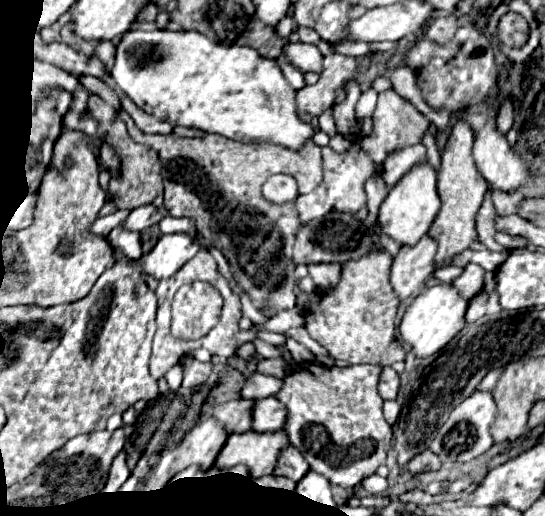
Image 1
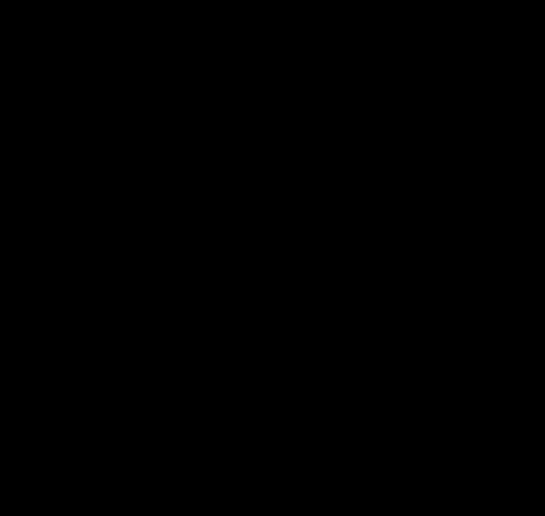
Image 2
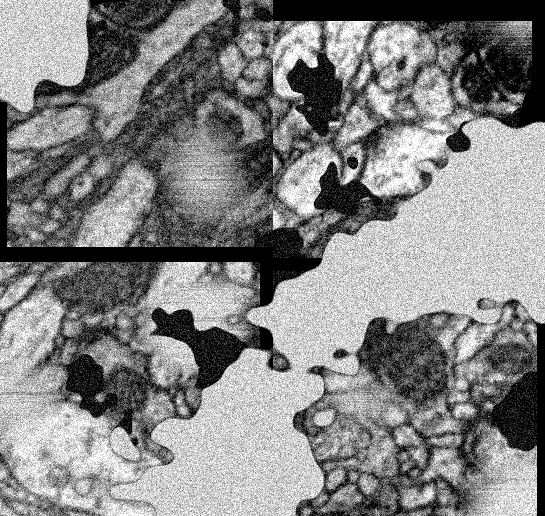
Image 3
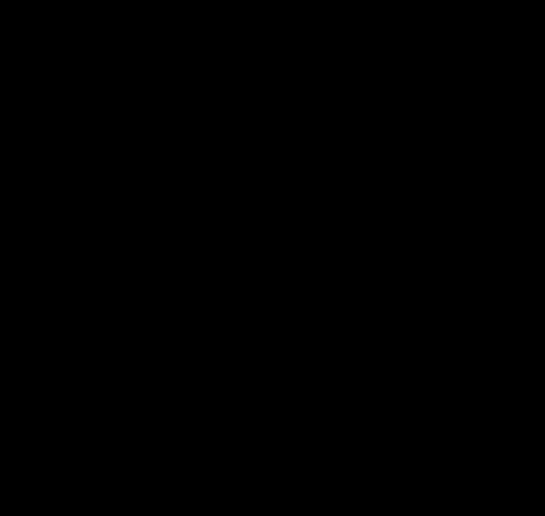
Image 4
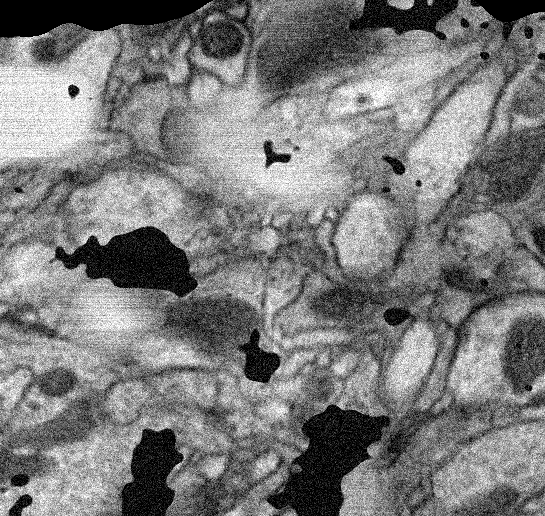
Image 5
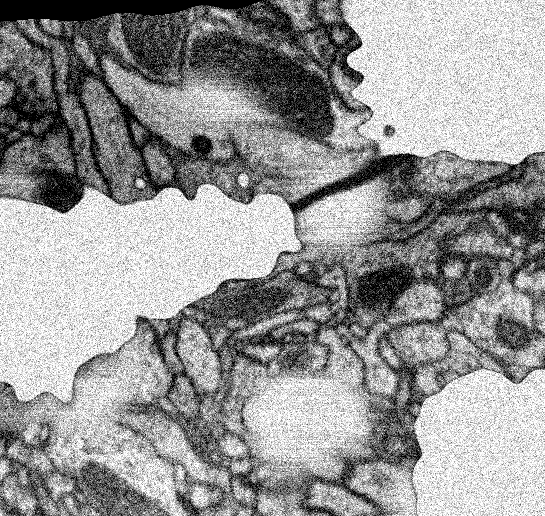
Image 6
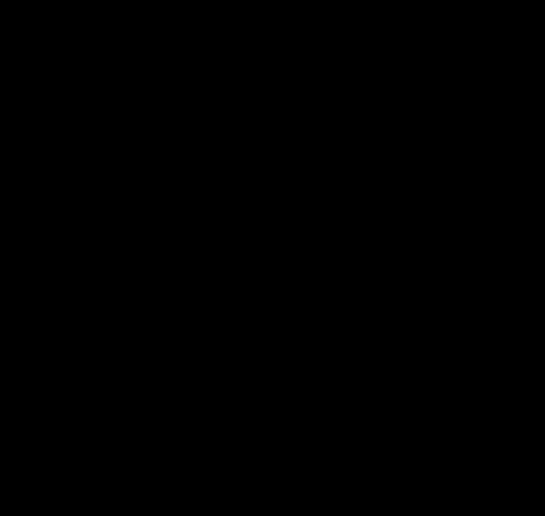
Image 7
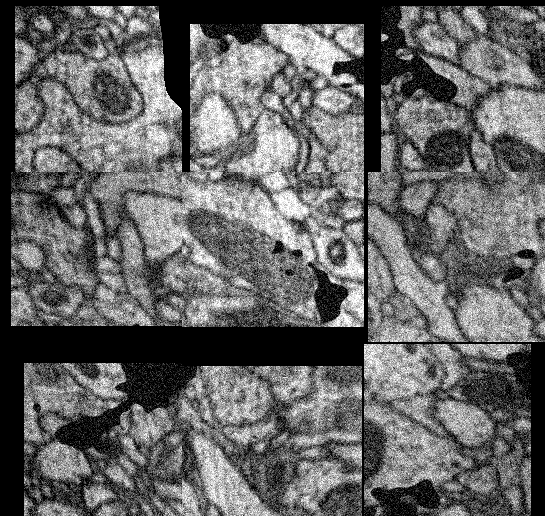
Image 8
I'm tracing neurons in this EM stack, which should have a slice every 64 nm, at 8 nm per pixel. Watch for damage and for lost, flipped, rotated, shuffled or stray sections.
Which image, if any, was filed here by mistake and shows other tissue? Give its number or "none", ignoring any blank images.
none

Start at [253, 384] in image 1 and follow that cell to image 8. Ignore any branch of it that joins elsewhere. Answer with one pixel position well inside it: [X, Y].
[470, 13]

